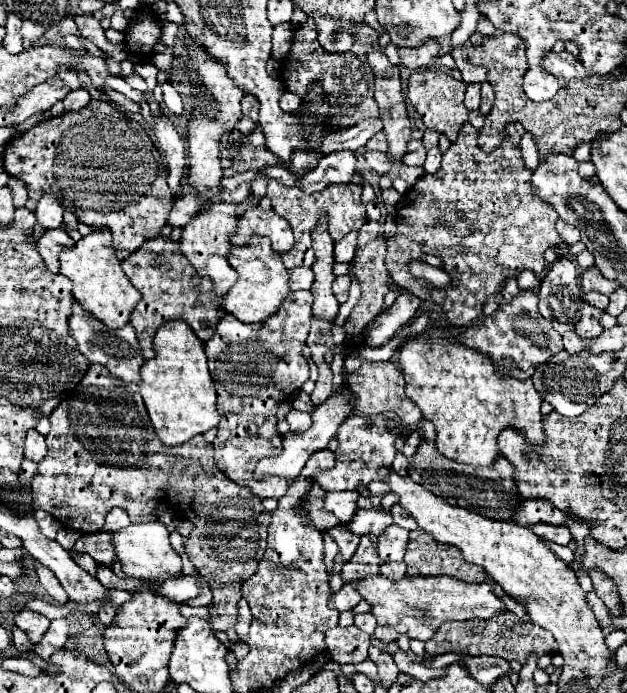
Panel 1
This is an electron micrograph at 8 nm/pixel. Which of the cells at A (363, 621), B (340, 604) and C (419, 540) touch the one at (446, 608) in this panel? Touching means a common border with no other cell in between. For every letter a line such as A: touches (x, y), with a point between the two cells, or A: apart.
A: touches (375, 622)
B: touches (357, 591)
C: touches (445, 574)

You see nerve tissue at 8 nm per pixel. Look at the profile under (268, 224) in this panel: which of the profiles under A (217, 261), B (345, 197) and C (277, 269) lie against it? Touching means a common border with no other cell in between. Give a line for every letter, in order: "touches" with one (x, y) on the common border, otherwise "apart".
A: touches (235, 231)
B: touches (291, 229)
C: touches (259, 235)

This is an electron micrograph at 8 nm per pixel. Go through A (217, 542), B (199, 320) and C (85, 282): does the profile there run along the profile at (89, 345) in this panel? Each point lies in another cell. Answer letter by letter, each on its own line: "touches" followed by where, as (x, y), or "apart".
A: touches (112, 374)
B: touches (137, 341)
C: touches (97, 318)

